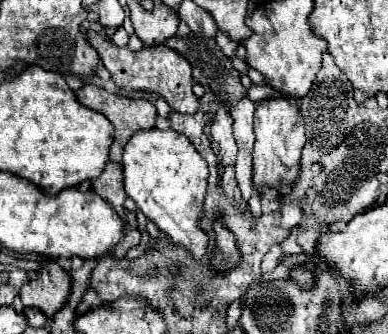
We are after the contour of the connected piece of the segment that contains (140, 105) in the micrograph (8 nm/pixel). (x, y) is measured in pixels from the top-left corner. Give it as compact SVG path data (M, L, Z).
M83 84L75 92L77 100L109 118L109 122L115 126L115 140L111 144L111 160L119 162L123 154L123 146L135 134L143 128L153 128L157 110L149 100L133 100L127 96L109 94L105 88L99 88L95 84Z

